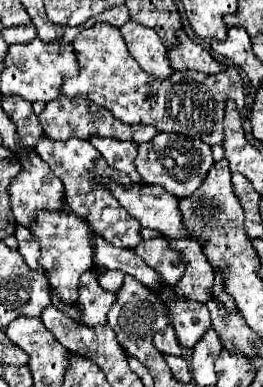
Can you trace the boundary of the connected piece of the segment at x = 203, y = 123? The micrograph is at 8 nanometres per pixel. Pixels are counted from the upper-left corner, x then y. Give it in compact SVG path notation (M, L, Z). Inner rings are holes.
M94 24L92 28L82 30L74 38L72 46L80 72L78 76L66 78L66 82L62 82L62 96L88 98L90 102L110 110L114 118L130 126L158 126L162 122L164 132L184 132L192 138L200 138L210 146L224 142L224 106L230 100L230 94L236 90L236 84L242 84L240 72L234 66L214 76L194 70L182 70L172 74L168 80L156 82L146 72L142 72L138 62L130 56L120 30L110 24ZM150 88L158 92L150 96Z

